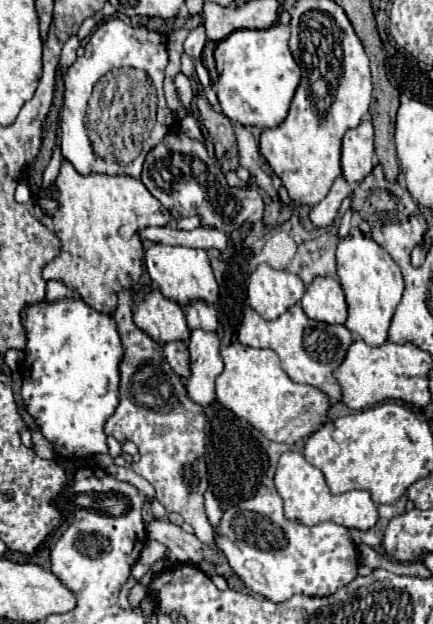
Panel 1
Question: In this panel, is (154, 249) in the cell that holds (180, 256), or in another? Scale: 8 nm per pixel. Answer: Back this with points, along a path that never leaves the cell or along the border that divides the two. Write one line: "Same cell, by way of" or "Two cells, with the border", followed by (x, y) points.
Same cell, by way of (165, 258)

